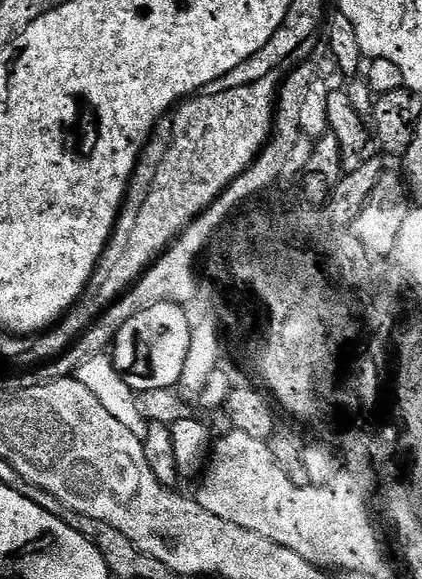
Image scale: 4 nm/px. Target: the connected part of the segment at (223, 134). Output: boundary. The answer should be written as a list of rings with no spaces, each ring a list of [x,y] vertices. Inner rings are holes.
[[[265,82],[244,90],[227,89],[226,92],[209,95],[197,93],[175,108],[170,119],[173,141],[159,166],[150,195],[139,212],[131,238],[115,256],[109,253],[103,265],[97,263],[100,274],[92,274],[92,282],[78,302],[59,323],[52,324],[52,335],[48,335],[48,339],[40,339],[40,343],[28,351],[28,359],[48,361],[62,354],[253,163],[261,147],[268,141],[277,99],[278,93],[273,91],[272,84]]]

